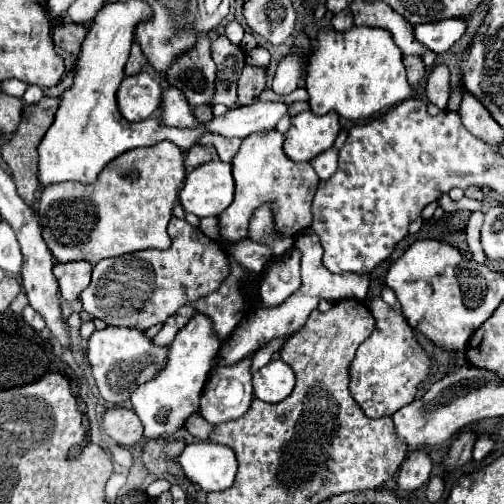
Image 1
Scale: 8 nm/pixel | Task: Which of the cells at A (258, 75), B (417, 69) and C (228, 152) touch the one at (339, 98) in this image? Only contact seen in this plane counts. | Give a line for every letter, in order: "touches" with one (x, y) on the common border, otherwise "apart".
A: apart
B: touches (406, 73)
C: apart

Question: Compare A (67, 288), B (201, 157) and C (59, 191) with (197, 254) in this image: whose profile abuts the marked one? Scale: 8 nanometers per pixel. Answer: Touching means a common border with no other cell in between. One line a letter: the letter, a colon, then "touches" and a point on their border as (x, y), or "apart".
A: touches (88, 285)
B: apart
C: touches (142, 249)

